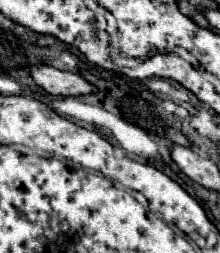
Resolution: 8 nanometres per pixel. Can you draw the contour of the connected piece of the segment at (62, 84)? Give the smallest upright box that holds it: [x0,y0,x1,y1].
[29,66,95,96]

